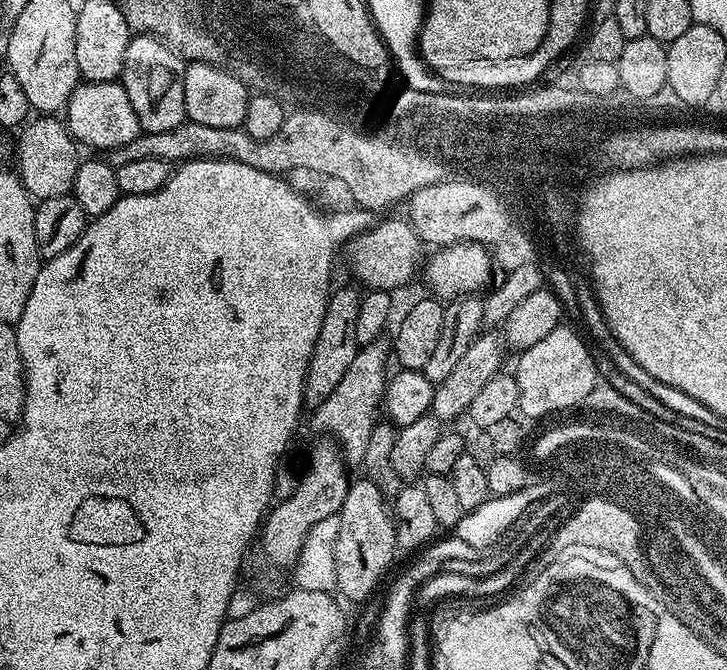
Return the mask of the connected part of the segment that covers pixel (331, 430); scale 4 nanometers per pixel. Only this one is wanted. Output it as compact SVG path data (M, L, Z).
M381 338L363 345L354 362L347 367L346 374L338 386L335 386L330 396L311 413L313 426L318 431L333 436L328 438L335 441L343 459L349 465L363 465L366 442L370 442L370 430L374 430L378 422L376 411L378 413L381 411L384 386L388 383L390 375L388 360L390 364L390 344L387 339Z

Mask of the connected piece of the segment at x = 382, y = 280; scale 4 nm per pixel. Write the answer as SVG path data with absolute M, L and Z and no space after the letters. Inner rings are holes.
M384 220L381 224L374 225L369 232L362 232L353 235L347 241L346 252L348 248L348 264L352 267L353 274L365 284L365 289L395 293L396 288L406 287L415 276L418 276L418 269L422 264L420 240L406 221Z

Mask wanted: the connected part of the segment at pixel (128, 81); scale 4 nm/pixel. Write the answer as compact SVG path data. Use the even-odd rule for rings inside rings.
M133 35L126 46L126 62L120 72L119 83L123 84L130 98L130 106L134 106L134 114L138 114L143 131L174 130L174 126L185 123L185 67L179 53L157 35Z

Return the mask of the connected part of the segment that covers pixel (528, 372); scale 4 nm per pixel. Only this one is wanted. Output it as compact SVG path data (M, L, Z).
M567 326L550 330L546 338L519 353L517 360L520 361L514 367L514 375L518 384L518 408L528 418L546 418L549 408L576 406L598 385L596 360L591 350L584 345L583 338Z

